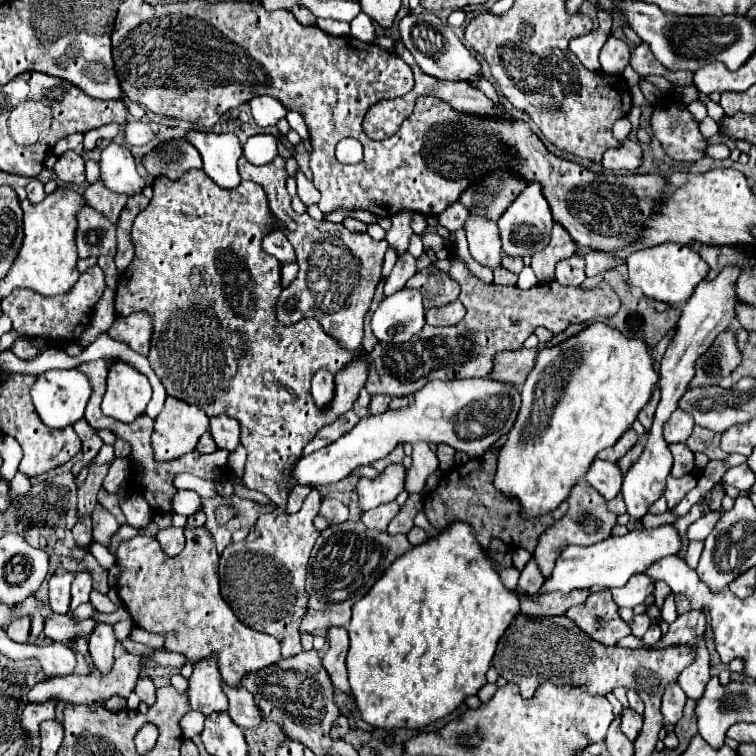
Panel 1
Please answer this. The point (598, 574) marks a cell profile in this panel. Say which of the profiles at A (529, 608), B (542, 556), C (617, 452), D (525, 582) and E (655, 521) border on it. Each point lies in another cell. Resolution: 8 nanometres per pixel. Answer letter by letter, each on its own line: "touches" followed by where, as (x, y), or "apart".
A: touches (563, 592)
B: touches (575, 544)
C: apart
D: touches (540, 586)
E: touches (658, 526)

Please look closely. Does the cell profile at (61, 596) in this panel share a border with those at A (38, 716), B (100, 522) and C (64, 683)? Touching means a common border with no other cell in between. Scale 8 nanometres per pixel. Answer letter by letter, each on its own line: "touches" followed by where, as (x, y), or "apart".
A: apart
B: apart
C: apart

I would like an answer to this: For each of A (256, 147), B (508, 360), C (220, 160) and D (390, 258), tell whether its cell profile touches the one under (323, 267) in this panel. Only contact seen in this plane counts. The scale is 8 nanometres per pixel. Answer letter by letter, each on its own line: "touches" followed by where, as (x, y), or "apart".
A: touches (258, 165)
B: apart
C: touches (237, 168)
D: touches (383, 262)

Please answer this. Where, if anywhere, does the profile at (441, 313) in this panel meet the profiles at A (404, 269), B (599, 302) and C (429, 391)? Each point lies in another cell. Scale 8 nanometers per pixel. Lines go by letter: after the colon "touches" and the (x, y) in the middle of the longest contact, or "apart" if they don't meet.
A: apart
B: touches (453, 324)
C: apart

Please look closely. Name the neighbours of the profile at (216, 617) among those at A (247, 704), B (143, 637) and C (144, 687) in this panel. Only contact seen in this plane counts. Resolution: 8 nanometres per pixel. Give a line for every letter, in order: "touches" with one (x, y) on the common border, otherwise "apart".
A: touches (232, 685)
B: touches (153, 633)
C: apart

